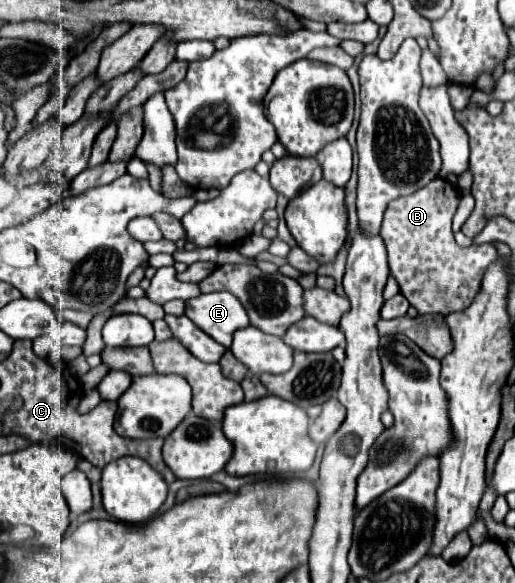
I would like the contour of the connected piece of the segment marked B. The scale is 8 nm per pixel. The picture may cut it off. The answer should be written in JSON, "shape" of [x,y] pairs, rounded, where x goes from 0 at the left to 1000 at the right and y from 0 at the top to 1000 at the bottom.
{"shape":[[[845,304],[802,334],[771,338],[748,358],[740,407],[751,420],[759,475],[767,475],[779,503],[790,509],[798,527],[810,530],[814,540],[868,540],[907,530],[930,503],[942,465],[969,444],[965,424],[957,417],[918,417],[911,424],[891,424],[883,417],[876,376],[891,345],[891,324],[872,310]]]}

